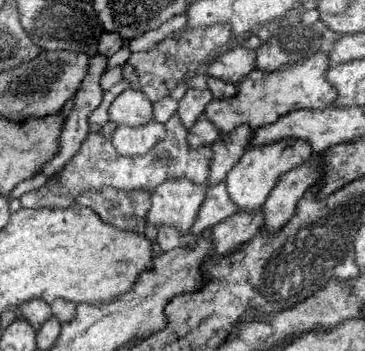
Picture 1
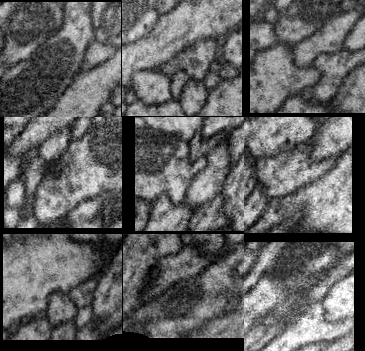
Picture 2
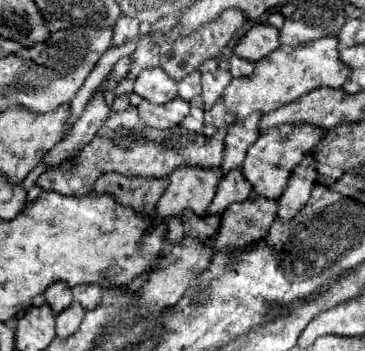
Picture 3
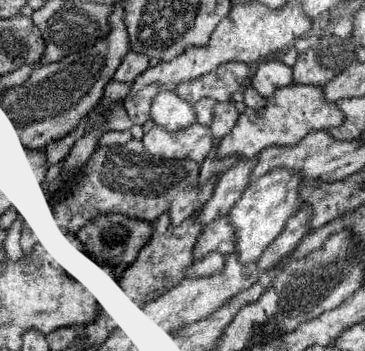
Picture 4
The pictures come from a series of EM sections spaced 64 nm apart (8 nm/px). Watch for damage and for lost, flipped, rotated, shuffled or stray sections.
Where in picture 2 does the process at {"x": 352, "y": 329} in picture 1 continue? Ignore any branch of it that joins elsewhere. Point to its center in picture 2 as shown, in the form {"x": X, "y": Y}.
{"x": 313, "y": 326}

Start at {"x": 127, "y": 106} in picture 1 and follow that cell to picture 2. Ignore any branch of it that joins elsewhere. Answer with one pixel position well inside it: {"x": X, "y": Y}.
{"x": 153, "y": 89}

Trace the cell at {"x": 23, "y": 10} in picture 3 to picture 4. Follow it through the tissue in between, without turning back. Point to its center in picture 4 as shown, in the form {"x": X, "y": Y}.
{"x": 2, "y": 46}

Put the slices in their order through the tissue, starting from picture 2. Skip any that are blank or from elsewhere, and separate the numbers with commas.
2, 4, 3, 1

